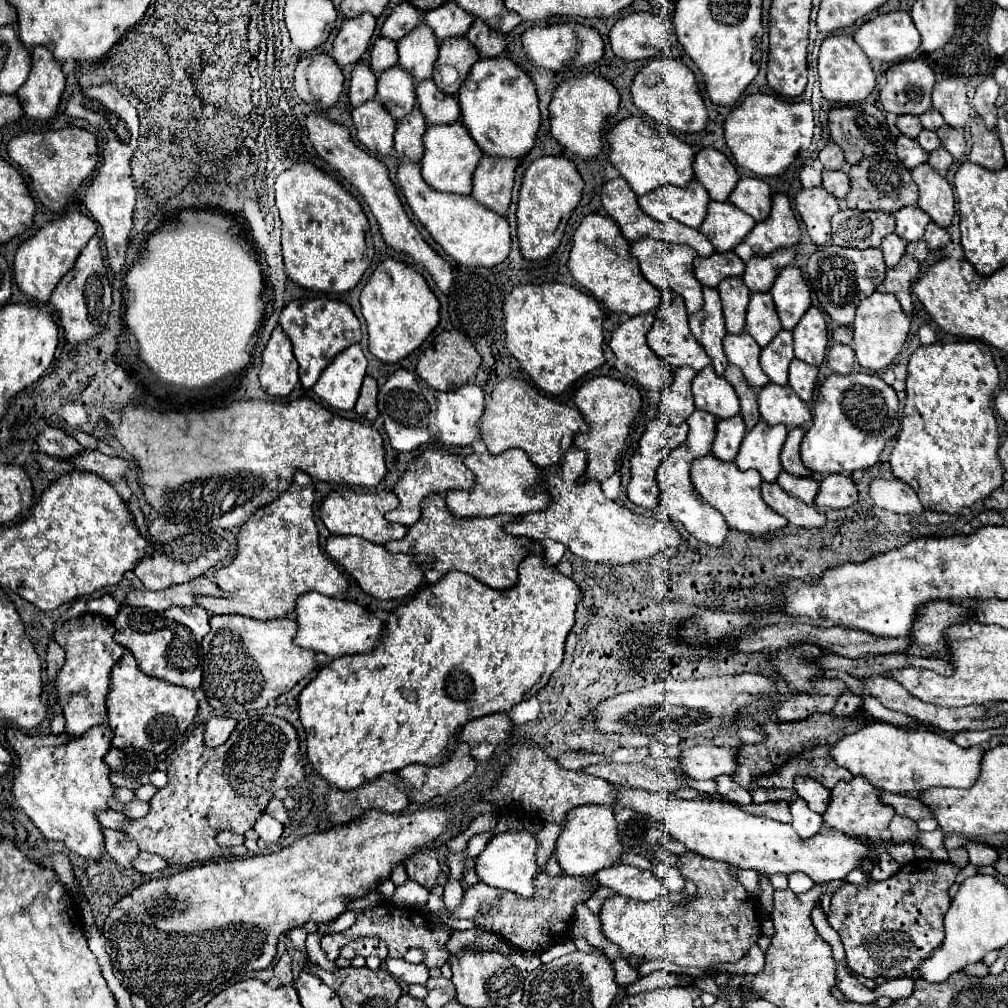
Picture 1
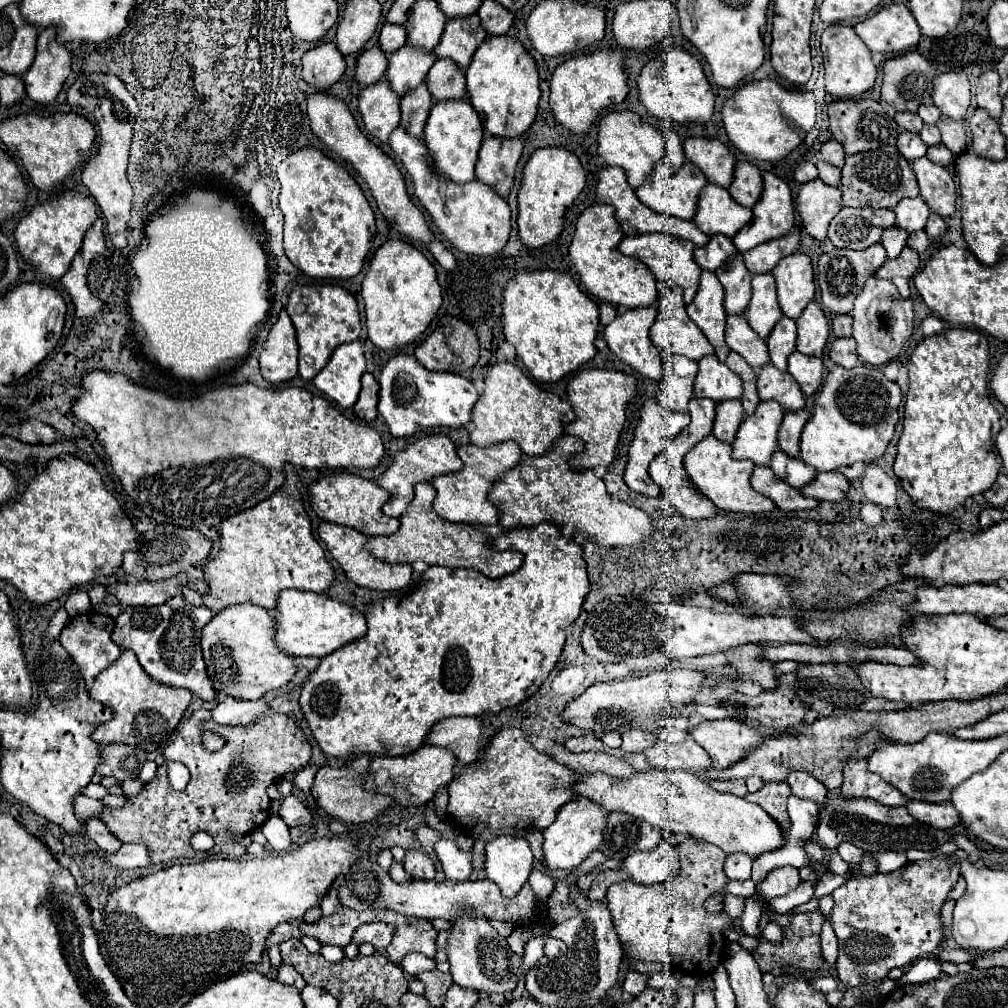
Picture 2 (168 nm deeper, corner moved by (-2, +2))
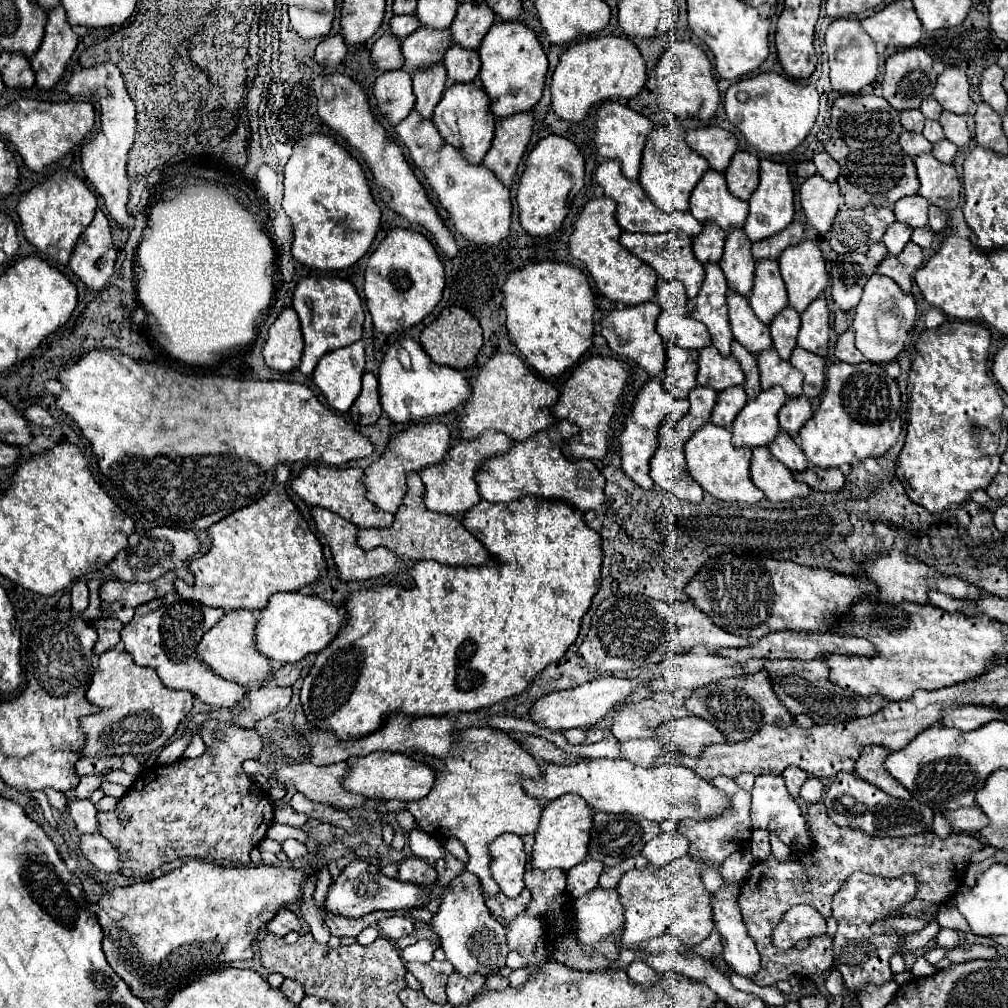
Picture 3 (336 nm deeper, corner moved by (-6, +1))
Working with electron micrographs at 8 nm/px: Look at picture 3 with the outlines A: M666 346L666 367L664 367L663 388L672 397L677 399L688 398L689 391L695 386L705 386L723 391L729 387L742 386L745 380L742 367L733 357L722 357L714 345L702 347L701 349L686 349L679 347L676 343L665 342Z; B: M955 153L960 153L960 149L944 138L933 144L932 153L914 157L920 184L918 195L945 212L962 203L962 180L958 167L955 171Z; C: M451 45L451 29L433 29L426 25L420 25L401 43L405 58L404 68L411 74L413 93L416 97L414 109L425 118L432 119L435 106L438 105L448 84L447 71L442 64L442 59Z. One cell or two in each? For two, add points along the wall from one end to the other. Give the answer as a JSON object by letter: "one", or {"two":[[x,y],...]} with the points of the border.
{"A":{"two":[[698,350],[695,378],[697,385]]},"B":{"two":[[931,154],[943,162],[954,163]]},"C":{"two":[[441,62],[419,67],[411,74]]}}

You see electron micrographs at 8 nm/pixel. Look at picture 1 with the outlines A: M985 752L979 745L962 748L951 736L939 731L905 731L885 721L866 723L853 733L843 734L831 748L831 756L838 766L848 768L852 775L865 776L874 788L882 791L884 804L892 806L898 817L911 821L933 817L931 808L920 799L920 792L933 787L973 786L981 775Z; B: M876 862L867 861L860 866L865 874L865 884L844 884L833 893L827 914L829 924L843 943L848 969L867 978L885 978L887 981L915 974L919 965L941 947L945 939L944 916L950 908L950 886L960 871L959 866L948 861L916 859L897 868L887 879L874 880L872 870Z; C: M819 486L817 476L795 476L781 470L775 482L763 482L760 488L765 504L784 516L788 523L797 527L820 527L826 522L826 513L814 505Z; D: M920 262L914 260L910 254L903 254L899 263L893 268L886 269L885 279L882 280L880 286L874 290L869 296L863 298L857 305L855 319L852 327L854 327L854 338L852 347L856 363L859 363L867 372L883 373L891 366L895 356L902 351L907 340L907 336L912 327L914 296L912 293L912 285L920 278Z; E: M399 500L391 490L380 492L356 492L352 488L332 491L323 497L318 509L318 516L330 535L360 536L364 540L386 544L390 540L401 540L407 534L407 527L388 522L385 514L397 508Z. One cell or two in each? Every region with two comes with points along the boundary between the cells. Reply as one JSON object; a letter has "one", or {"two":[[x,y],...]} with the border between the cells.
{"A":{"two":[[882,791],[915,794],[918,796]]},"B":"one","C":{"two":[[776,480],[788,494],[794,495],[798,499],[813,505]]},"D":{"two":[[876,289],[890,292],[900,303],[901,308],[909,315]]},"E":"one"}

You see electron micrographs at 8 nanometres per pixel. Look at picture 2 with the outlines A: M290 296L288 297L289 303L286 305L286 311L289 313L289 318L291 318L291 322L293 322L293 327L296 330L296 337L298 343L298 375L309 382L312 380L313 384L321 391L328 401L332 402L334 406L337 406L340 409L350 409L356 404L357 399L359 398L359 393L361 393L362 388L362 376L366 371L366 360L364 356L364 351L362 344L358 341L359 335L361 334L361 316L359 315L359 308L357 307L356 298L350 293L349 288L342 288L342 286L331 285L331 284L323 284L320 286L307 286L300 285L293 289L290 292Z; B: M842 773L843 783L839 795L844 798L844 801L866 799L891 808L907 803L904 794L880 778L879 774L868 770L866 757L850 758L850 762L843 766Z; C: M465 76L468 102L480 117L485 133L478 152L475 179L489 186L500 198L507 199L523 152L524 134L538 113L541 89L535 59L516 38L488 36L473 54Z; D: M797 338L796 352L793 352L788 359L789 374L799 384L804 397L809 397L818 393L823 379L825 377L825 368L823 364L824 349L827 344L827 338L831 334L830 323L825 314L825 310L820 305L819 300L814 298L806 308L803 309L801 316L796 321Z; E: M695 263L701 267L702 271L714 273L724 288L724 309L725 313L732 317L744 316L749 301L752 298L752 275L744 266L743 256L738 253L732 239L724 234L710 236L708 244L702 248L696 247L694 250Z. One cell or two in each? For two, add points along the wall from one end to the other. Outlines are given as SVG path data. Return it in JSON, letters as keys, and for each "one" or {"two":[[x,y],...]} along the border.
{"A":{"two":[[357,340],[354,339],[341,343],[332,352],[328,362],[312,378],[312,381]]},"B":"one","C":{"two":[[485,135],[510,138],[523,137]]},"D":{"two":[[796,351],[809,355],[822,358]]},"E":{"two":[[738,253],[725,263],[714,273]]}}

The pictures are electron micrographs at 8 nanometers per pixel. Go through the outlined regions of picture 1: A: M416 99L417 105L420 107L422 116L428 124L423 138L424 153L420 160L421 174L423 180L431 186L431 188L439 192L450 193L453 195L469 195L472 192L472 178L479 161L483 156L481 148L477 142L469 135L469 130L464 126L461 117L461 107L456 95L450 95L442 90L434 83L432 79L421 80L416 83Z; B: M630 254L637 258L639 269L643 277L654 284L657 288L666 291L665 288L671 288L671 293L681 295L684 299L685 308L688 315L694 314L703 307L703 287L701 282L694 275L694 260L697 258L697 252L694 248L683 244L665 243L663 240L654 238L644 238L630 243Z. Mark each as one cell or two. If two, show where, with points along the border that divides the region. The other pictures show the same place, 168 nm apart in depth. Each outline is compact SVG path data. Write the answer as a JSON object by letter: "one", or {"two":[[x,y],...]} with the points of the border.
{"A":{"two":[[459,119],[450,123],[431,123],[428,125]]},"B":"one"}

